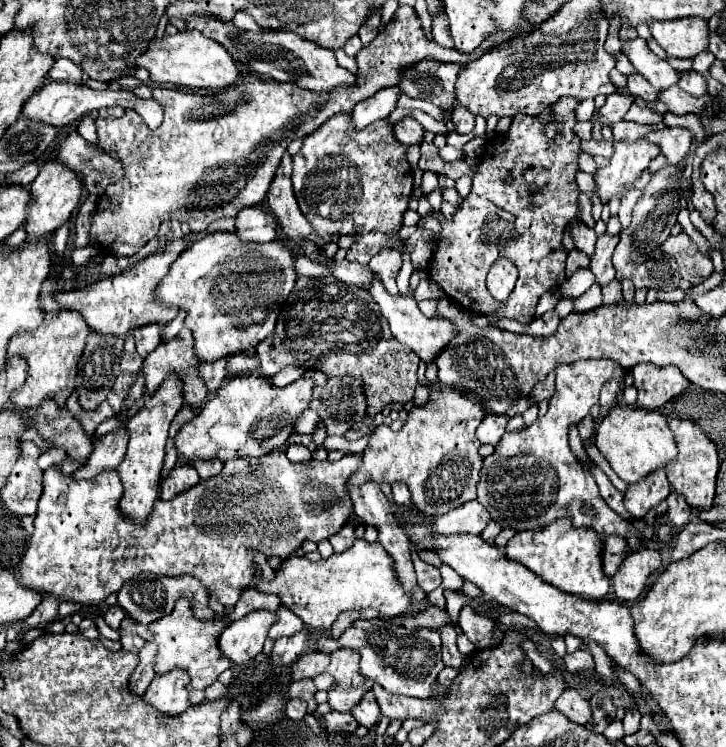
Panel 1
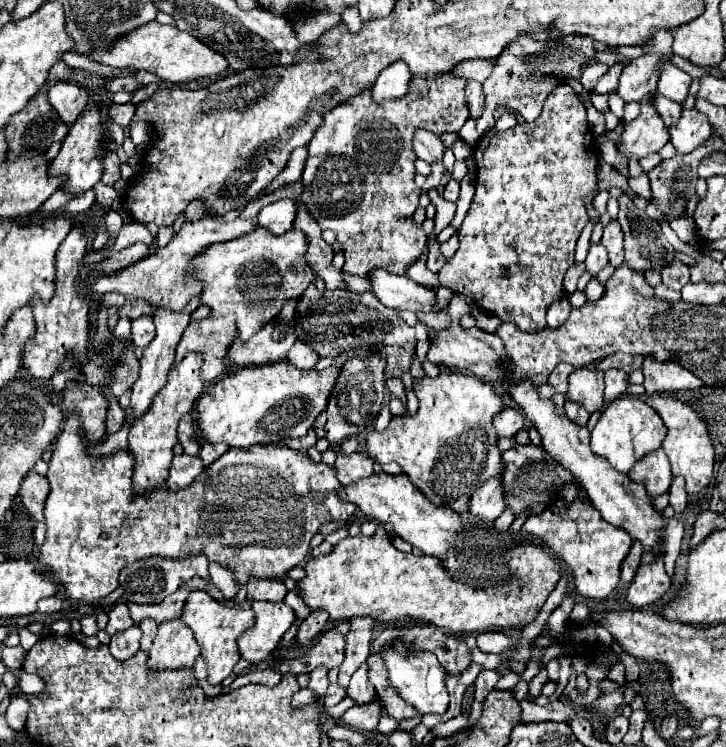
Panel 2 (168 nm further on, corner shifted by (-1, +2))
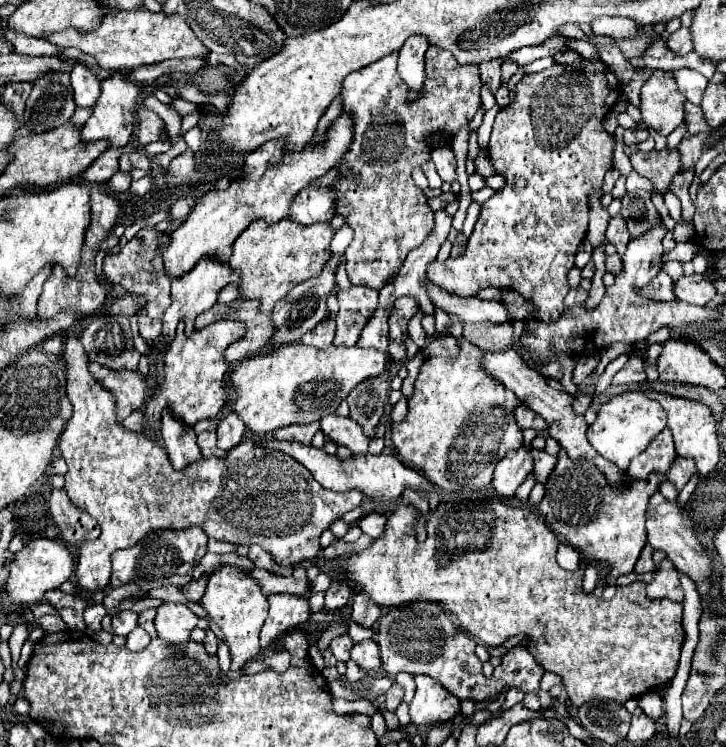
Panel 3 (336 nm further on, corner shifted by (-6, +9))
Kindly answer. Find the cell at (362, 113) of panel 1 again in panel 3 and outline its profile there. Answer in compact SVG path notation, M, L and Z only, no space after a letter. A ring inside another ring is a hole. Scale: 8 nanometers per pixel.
M416 34L414 38L408 38L404 46L400 48L400 60L398 60L398 70L404 82L412 90L420 90L424 86L426 74L424 74L424 54L428 50L430 42L428 38Z

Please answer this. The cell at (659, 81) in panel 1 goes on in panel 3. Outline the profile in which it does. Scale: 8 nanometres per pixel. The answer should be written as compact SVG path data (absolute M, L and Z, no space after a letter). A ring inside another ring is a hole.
M688 68L676 70L676 72L674 72L674 78L676 78L676 84L680 86L680 92L682 92L692 104L700 104L708 80L706 80L700 72L694 72L694 70L688 70Z

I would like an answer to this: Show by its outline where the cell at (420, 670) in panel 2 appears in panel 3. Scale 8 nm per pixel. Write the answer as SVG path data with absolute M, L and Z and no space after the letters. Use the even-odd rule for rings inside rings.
M416 676L416 696L410 702L410 718L416 726L448 722L460 712L460 700L452 698L434 678Z

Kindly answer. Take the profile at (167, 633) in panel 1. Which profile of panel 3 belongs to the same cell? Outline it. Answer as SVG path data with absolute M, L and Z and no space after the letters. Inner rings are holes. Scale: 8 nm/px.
M224 566L210 576L206 594L200 602L202 602L202 608L208 612L210 620L214 624L218 624L218 628L226 636L226 644L228 644L230 656L232 656L230 668L240 670L244 666L244 662L252 660L260 652L258 634L260 634L260 628L268 614L268 602L260 590L260 584L248 576L248 570Z

